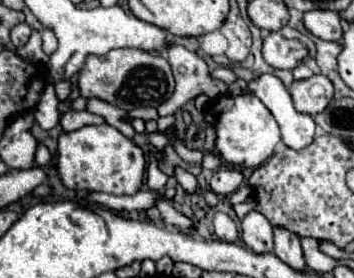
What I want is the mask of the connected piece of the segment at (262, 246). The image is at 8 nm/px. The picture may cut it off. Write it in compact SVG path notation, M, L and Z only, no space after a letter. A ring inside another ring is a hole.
M251 210L243 216L241 238L253 252L271 252L273 250L273 228L271 228L269 220L257 210Z

